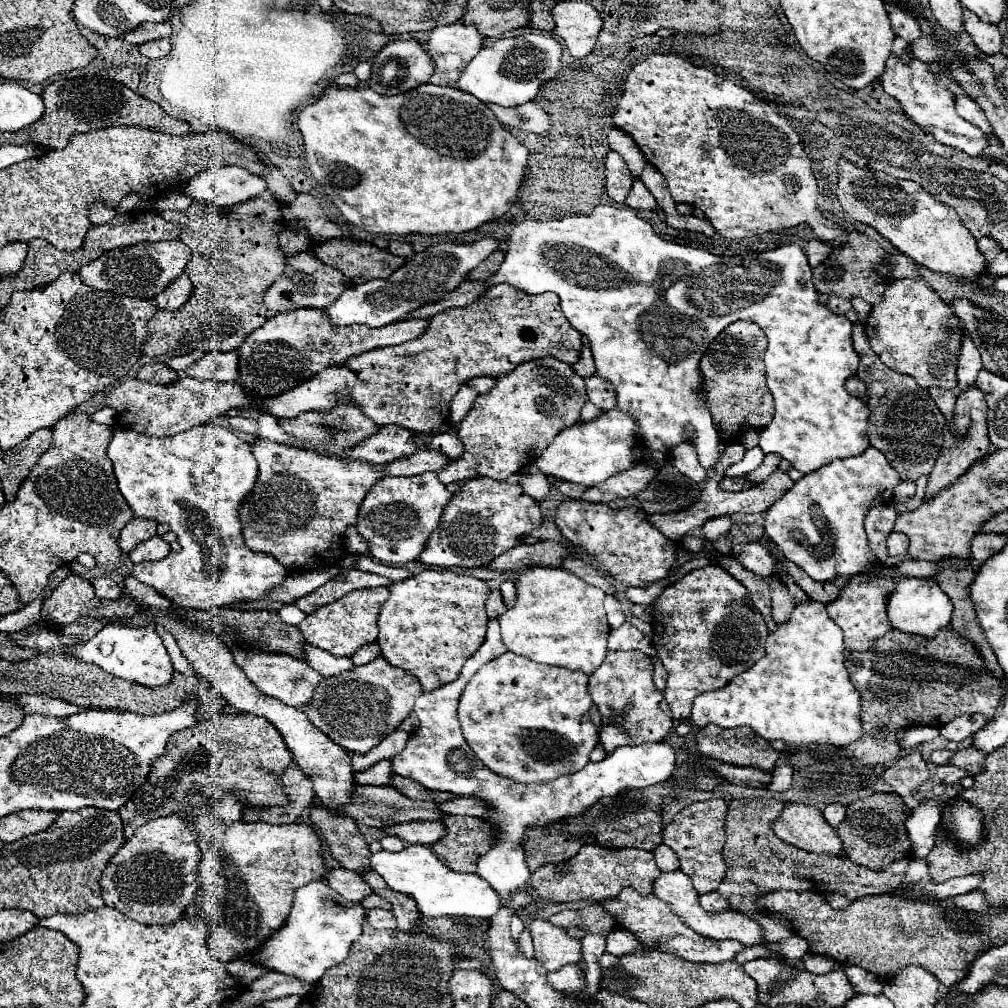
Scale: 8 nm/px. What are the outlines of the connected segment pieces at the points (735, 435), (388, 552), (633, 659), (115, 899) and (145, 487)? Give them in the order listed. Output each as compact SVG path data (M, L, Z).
M738 320L726 326L700 360L700 372L704 378L704 392L708 398L708 408L712 422L718 430L718 436L726 444L736 444L742 440L744 432L750 428L764 430L772 422L774 402L766 386L764 370L764 352L766 352L766 334L758 324Z
M436 472L404 478L382 478L366 494L360 510L356 530L368 542L368 556L378 562L406 564L418 558L426 538L436 530L440 514L452 494L438 480Z
M636 650L608 652L602 666L590 674L588 692L602 716L602 732L598 742L606 754L612 754L620 746L660 742L674 726L668 702L652 682L652 660Z
M176 814L148 820L142 824L130 840L124 842L124 846L110 858L108 868L104 868L100 876L100 888L102 898L106 906L112 906L126 914L128 918L140 922L140 924L170 924L176 922L184 910L194 904L196 890L200 886L198 880L198 862L200 862L200 850L196 848L196 834L190 832L184 826L184 820Z
M206 422L168 438L154 438L134 430L114 428L114 436L108 444L108 456L114 462L118 488L134 510L134 516L168 524L182 546L180 552L170 553L164 560L135 564L131 575L140 582L152 586L158 594L166 596L176 606L210 610L216 606L228 606L238 600L266 598L270 588L286 580L286 570L282 570L282 566L270 554L252 552L242 542L238 506L254 486L258 464L250 454L250 444L242 442L228 428L216 422Z

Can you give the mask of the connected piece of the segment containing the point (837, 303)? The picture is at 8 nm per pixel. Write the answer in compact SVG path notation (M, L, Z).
M830 296L828 302L826 302L826 306L828 306L834 314L846 316L850 322L858 322L858 314L856 314L856 310L852 308L850 300L844 300L844 298L838 298L838 296Z

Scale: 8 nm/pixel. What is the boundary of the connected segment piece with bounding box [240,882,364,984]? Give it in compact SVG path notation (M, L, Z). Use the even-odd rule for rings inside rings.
M310 882L302 886L296 892L294 906L284 926L270 934L270 938L264 940L256 952L244 954L240 958L260 964L270 972L294 976L306 984L316 984L328 968L346 958L352 942L362 934L364 908L360 904L340 906L334 896L336 892L328 886L322 886L322 882Z

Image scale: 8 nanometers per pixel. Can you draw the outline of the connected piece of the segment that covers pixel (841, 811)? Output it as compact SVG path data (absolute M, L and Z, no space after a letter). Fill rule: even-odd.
M830 804L830 806L826 806L826 810L824 810L826 822L828 822L830 826L834 826L834 828L844 820L844 814L846 814L846 808L844 808L842 804Z

